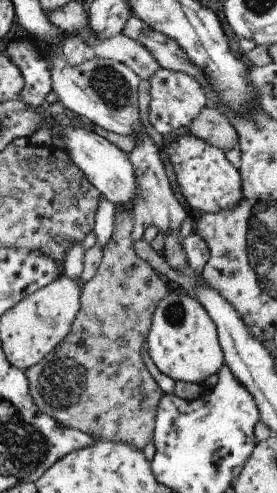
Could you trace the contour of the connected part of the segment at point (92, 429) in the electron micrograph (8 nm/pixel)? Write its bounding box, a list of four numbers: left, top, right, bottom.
[24,209,170,449]

